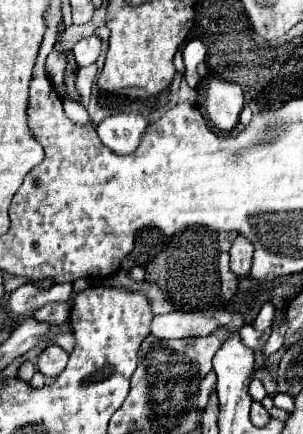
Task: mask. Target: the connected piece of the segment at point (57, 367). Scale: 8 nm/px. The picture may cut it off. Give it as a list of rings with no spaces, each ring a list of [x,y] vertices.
[[[50,344],[42,354],[40,354],[40,362],[38,362],[38,370],[46,376],[46,378],[56,378],[68,364],[68,352],[64,352],[60,346]]]

